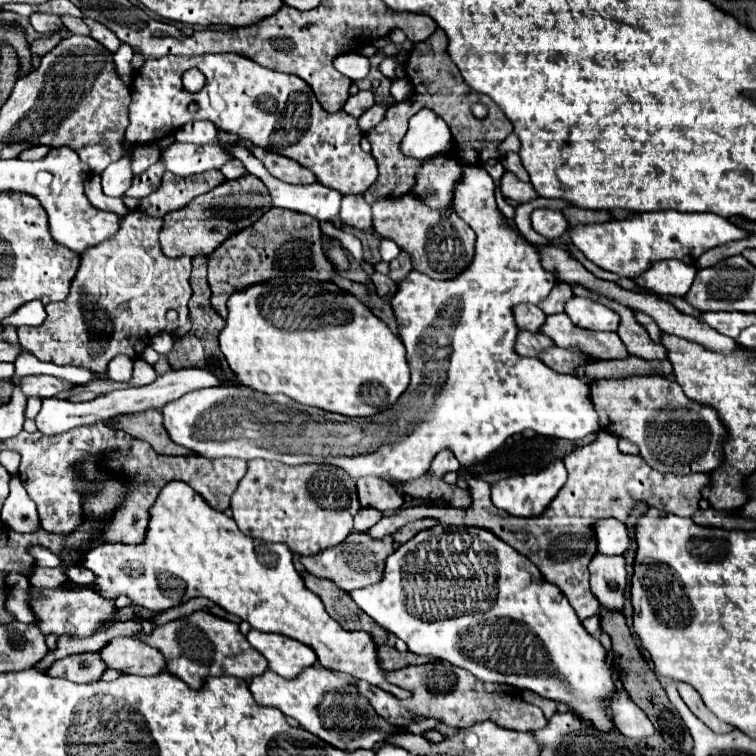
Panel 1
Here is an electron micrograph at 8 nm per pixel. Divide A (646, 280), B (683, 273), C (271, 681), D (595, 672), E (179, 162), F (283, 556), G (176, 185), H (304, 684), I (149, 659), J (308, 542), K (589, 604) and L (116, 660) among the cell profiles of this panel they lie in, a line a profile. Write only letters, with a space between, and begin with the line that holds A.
A B
C H
D
E
F
G
I L
J
K

